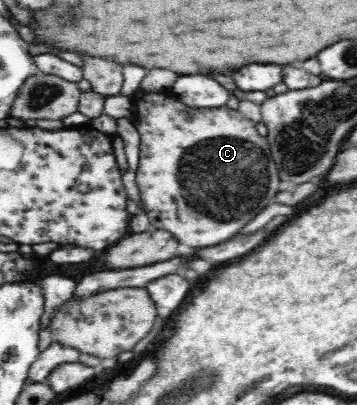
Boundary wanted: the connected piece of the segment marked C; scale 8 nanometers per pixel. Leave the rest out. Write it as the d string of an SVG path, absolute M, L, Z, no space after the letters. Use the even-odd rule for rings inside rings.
M139 89L133 96L134 102L137 104L137 109L133 112L132 120L134 126L139 130L141 135L141 149L140 149L140 162L136 170L136 183L139 188L141 205L144 206L145 214L150 219L152 229L163 230L171 232L171 236L191 248L203 248L221 244L229 240L265 206L265 196L267 198L274 198L276 192L279 190L279 182L281 178L278 174L276 162L269 151L267 139L260 134L257 134L255 122L251 122L237 110L231 110L227 106L223 108L213 108L213 110L195 110L195 108L187 108L185 103L179 103L175 96L167 93L164 94L150 94L145 93L145 89Z

